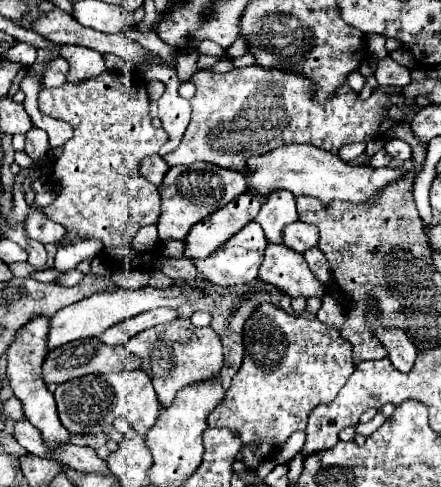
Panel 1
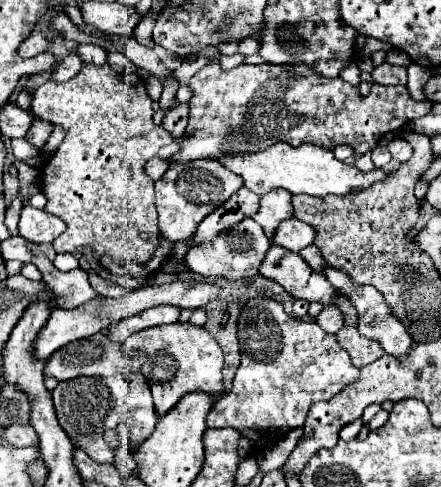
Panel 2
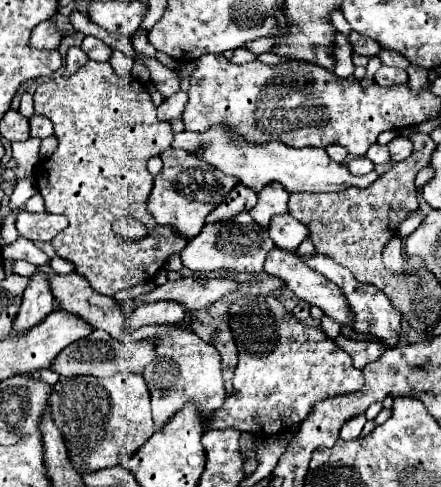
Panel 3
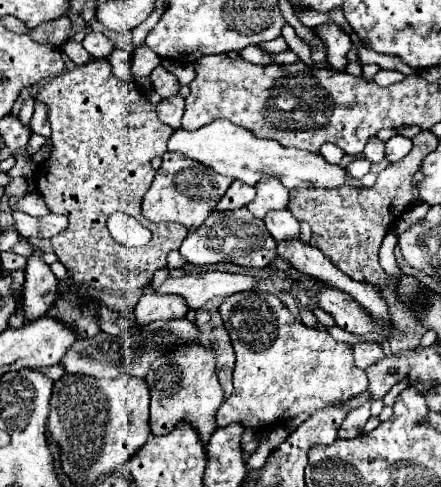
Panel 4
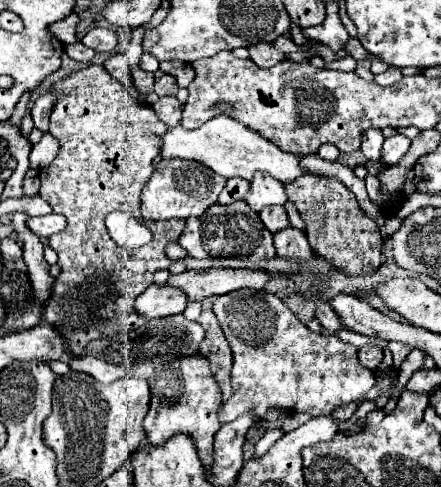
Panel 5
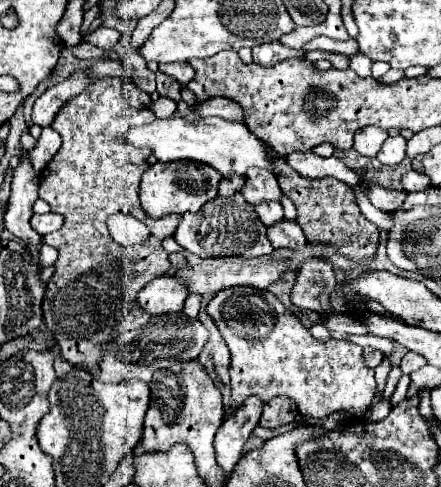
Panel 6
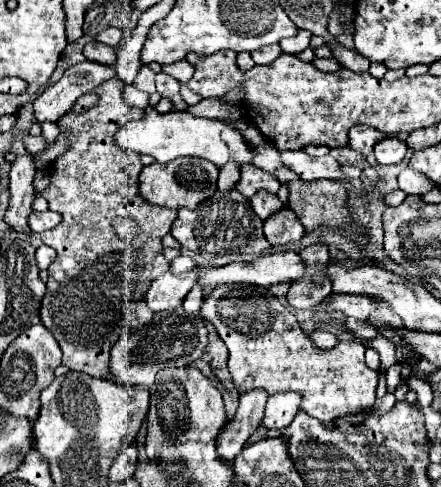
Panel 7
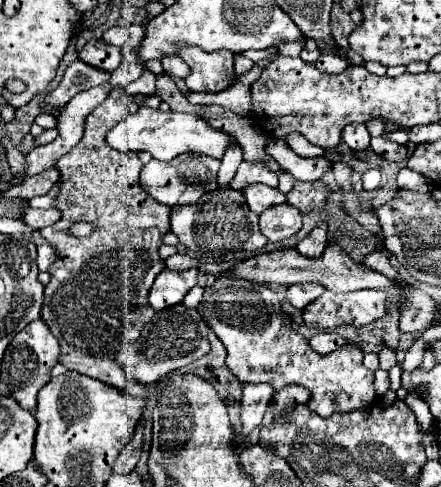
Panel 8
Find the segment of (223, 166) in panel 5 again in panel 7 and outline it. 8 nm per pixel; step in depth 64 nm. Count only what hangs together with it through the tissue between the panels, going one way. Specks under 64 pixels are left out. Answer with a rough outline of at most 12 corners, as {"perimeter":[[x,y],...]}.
{"perimeter":[[172,110],[128,122],[126,152],[158,162],[204,158],[218,168],[252,164],[228,122]]}

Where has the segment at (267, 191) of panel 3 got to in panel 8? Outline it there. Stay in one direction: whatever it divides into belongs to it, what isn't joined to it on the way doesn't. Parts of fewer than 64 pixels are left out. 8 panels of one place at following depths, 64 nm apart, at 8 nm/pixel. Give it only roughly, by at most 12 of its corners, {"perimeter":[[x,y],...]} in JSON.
{"perimeter":[[244,160],[232,180],[234,190],[250,184],[276,188],[278,176],[262,162]]}

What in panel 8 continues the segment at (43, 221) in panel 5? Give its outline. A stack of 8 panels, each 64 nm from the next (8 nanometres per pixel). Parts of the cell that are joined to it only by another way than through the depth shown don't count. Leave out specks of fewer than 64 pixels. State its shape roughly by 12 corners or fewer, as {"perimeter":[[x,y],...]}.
{"perimeter":[[28,208],[24,222],[40,230],[60,220],[56,208]]}

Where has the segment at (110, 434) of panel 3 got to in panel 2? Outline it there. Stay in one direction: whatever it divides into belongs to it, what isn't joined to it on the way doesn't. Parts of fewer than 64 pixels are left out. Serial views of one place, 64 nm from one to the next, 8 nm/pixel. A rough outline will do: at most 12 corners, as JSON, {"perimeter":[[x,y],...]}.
{"perimeter":[[142,372],[58,382],[60,426],[96,462],[106,428],[139,446],[158,422]]}

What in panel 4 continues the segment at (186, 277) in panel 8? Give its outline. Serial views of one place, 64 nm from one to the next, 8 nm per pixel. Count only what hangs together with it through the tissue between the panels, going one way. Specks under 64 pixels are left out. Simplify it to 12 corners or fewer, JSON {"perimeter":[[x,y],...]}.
{"perimeter":[[150,292],[138,300],[138,326],[184,318],[180,296]]}

